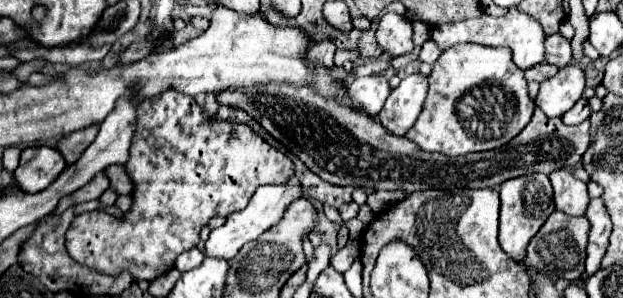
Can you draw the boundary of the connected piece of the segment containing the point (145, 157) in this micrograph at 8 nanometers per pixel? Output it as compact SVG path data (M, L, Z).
M171 88L139 102L137 130L133 134L125 170L133 180L131 210L123 214L123 218L109 216L101 210L75 216L67 230L67 252L75 262L97 272L117 276L127 270L137 282L151 282L169 272L181 252L199 244L199 232L213 216L227 218L229 214L243 210L257 186L287 182L289 176L293 176L295 166L283 152L267 144L247 124L207 118L203 106L199 106L193 96Z

